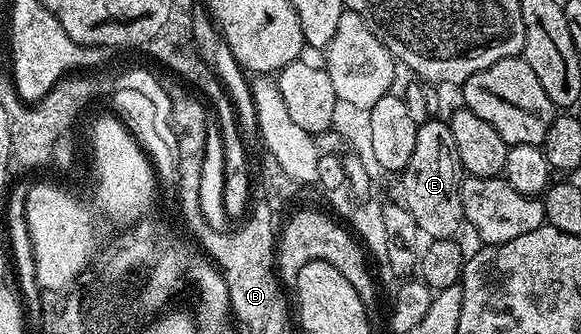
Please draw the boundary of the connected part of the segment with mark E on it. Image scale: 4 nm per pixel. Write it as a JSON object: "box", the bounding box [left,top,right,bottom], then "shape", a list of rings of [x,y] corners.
{"box":[402,119,464,238],"shape":[[[431,119],[419,125],[416,131],[416,148],[408,167],[402,170],[402,197],[404,206],[418,225],[419,234],[427,238],[453,238],[454,232],[464,225],[464,203],[462,202],[462,179],[464,170],[460,155],[456,155],[456,138],[449,124],[442,119]]]}

